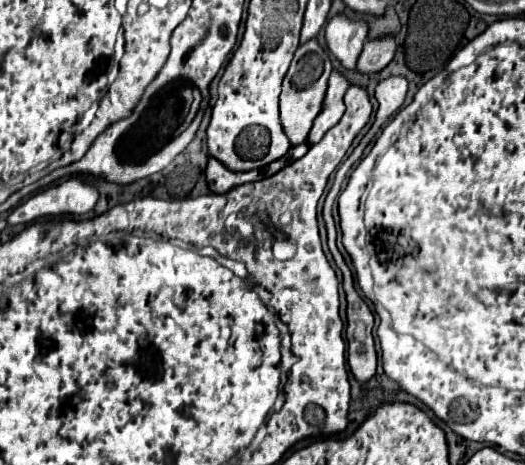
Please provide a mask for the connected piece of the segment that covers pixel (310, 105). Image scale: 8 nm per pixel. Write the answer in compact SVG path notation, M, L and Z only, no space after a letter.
M309 39L307 43L299 45L291 61L291 67L283 79L283 93L281 93L281 125L285 127L285 133L289 135L291 145L299 145L307 141L313 121L321 111L331 71L333 71L333 65L331 65L329 53L319 45L317 39Z

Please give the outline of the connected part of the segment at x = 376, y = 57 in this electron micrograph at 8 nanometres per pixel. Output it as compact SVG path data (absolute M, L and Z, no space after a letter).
M393 33L367 41L363 47L363 53L357 61L357 71L375 73L375 71L383 69L393 59L395 51L397 51L397 41L395 41Z

